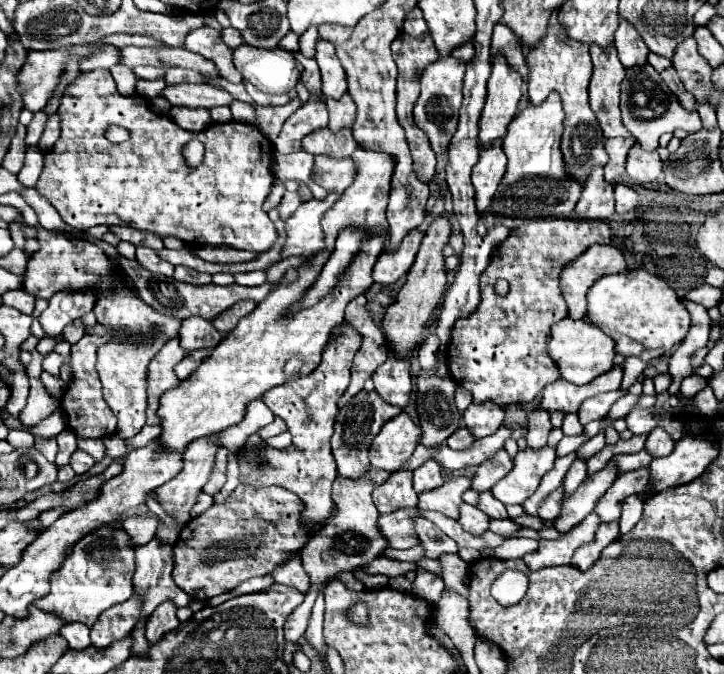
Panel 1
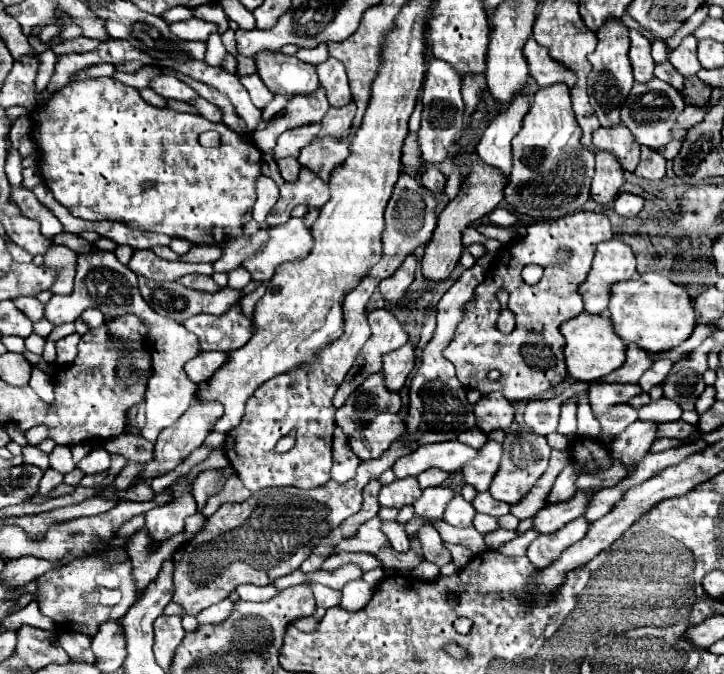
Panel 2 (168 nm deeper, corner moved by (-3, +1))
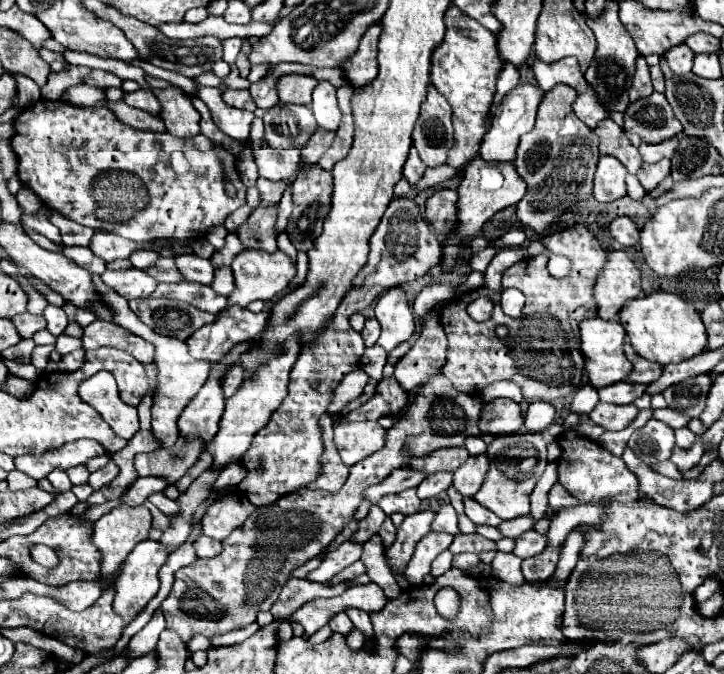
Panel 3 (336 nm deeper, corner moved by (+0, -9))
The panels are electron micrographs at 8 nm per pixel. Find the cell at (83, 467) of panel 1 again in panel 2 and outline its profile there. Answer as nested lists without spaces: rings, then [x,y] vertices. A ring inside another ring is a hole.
[[[104,448],[92,450],[84,460],[78,462],[78,468],[86,474],[100,474],[110,468],[110,454]]]

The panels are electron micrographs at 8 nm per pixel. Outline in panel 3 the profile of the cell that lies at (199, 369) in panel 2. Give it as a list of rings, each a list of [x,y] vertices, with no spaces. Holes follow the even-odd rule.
[[[235,364],[235,366],[231,366],[227,370],[227,374],[221,378],[221,388],[225,392],[225,398],[235,394],[235,390],[241,386],[243,378],[245,378],[245,374],[243,374],[243,368],[239,364]]]

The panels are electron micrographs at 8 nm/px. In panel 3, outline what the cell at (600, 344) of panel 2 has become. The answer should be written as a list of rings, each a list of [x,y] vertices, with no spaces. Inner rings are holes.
[[[589,318],[581,322],[579,334],[581,334],[581,352],[585,358],[585,372],[593,388],[603,388],[603,386],[627,380],[633,366],[623,354],[625,330],[619,322],[607,322],[603,318]]]

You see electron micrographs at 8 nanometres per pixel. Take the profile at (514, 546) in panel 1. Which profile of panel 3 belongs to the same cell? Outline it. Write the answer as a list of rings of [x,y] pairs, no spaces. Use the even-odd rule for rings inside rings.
[[[497,552],[493,562],[491,562],[491,570],[493,576],[497,580],[505,580],[509,584],[521,584],[525,582],[523,574],[521,574],[521,562],[515,554],[505,554],[505,552]]]

